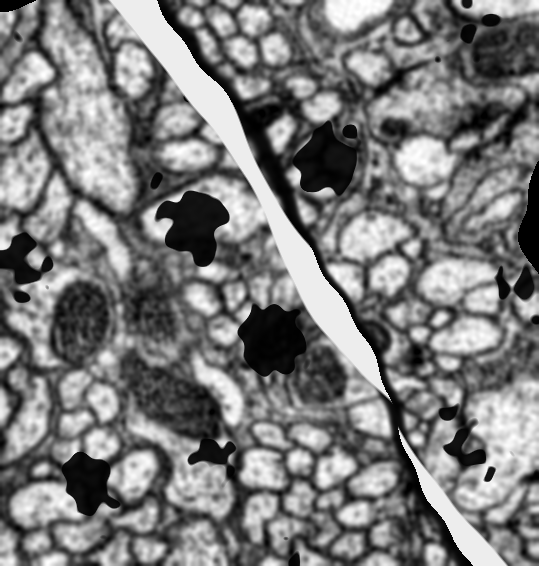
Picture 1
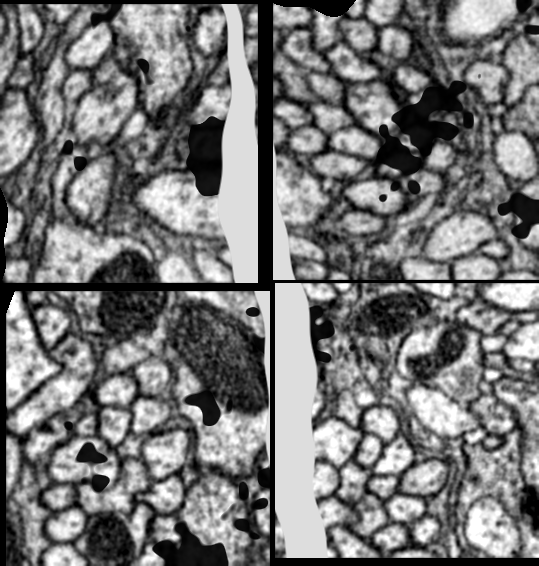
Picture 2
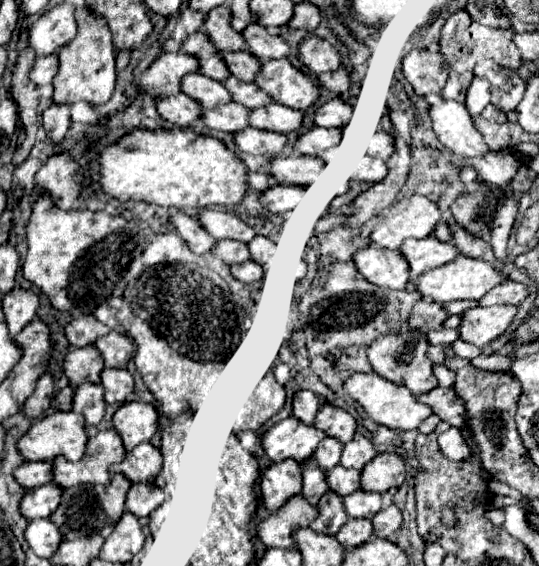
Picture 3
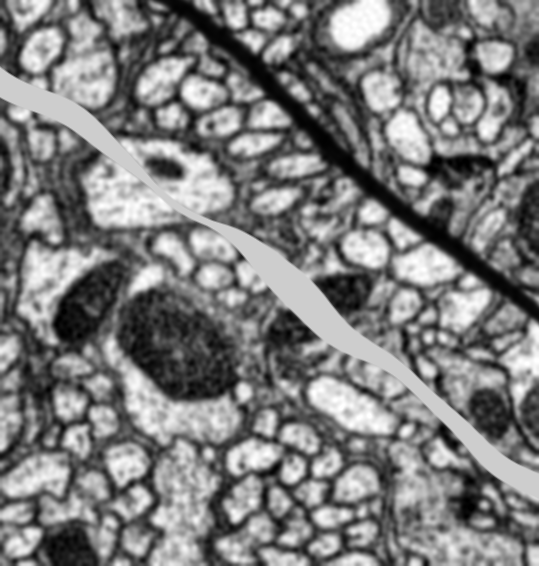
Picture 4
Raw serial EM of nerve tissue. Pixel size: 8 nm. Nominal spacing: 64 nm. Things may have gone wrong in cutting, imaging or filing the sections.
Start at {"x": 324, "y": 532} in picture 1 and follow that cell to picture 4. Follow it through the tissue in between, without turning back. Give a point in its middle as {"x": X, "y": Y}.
{"x": 297, "y": 530}

